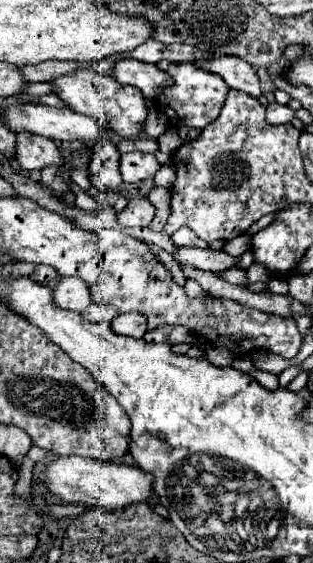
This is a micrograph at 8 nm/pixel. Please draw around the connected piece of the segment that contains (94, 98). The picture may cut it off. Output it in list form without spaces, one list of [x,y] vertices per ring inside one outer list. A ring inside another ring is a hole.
[[[91,66],[79,68],[75,72],[71,72],[71,74],[57,76],[49,84],[53,86],[53,92],[69,108],[77,110],[79,114],[93,116],[93,118],[97,118],[101,122],[109,122],[111,130],[117,132],[119,136],[129,138],[129,136],[137,136],[137,134],[143,132],[143,122],[147,118],[147,110],[145,110],[143,94],[137,88],[121,86],[113,76],[101,76]]]

